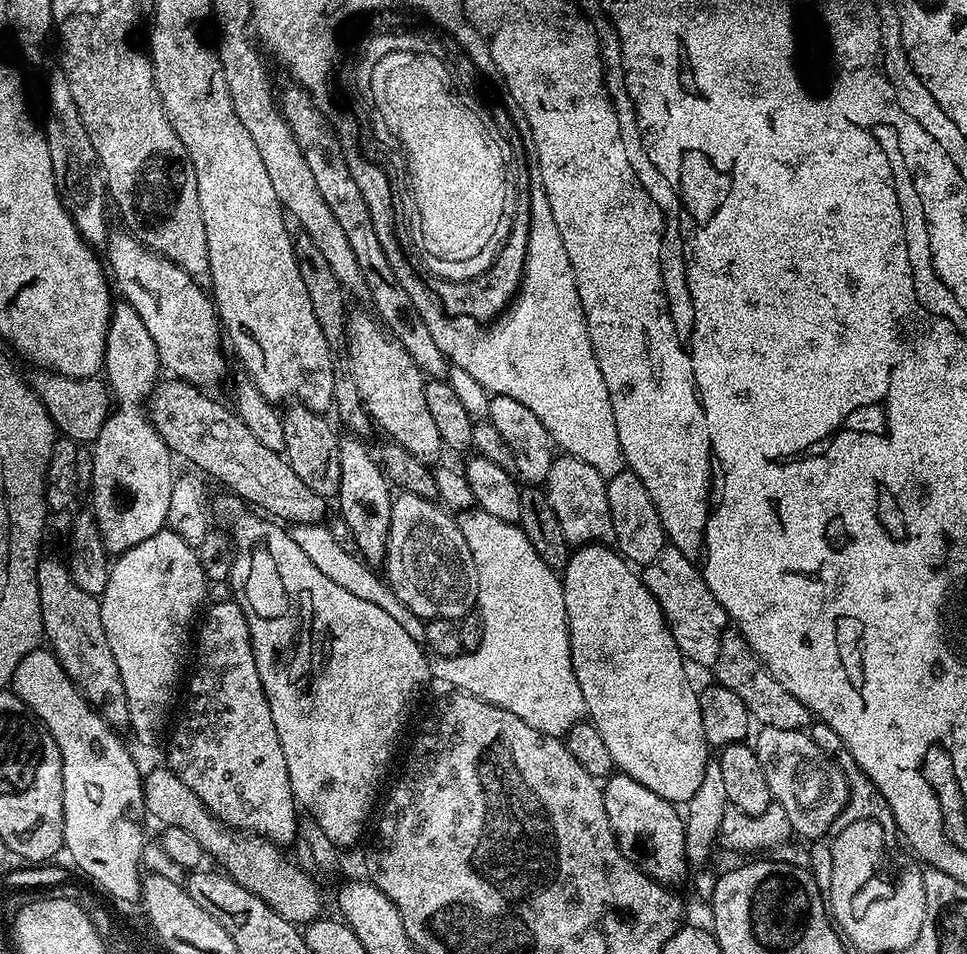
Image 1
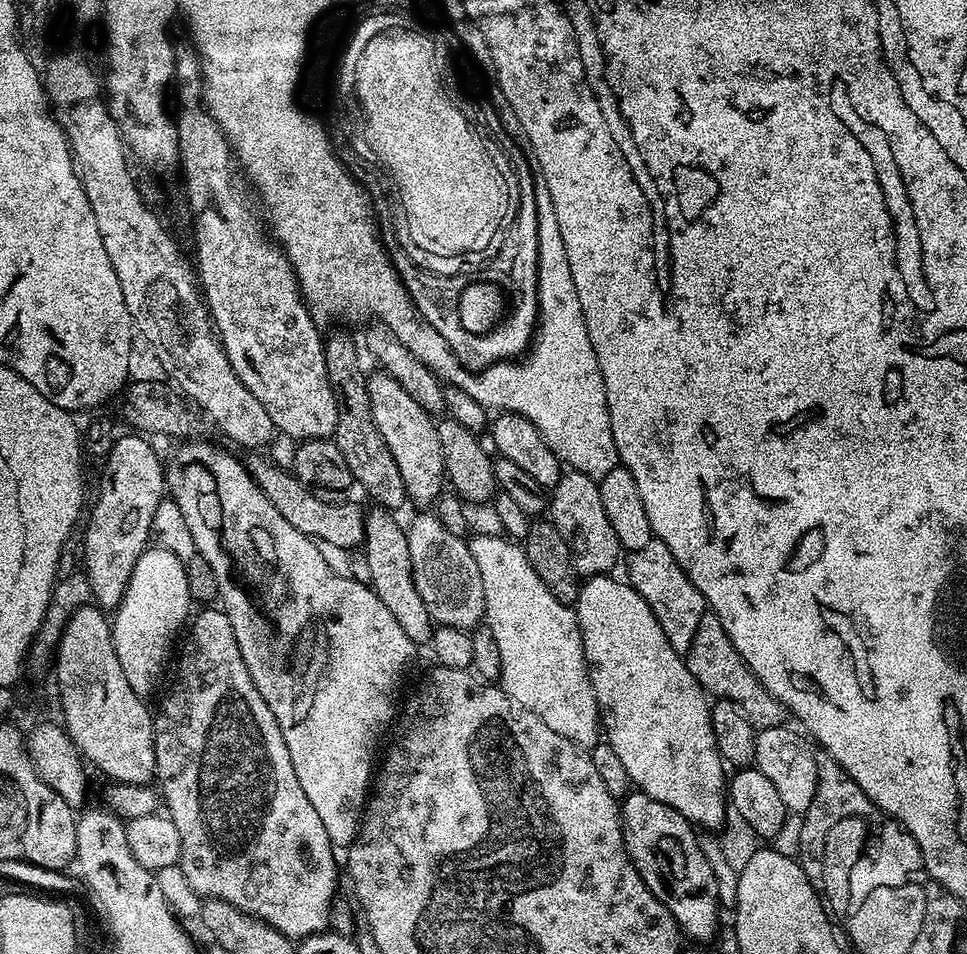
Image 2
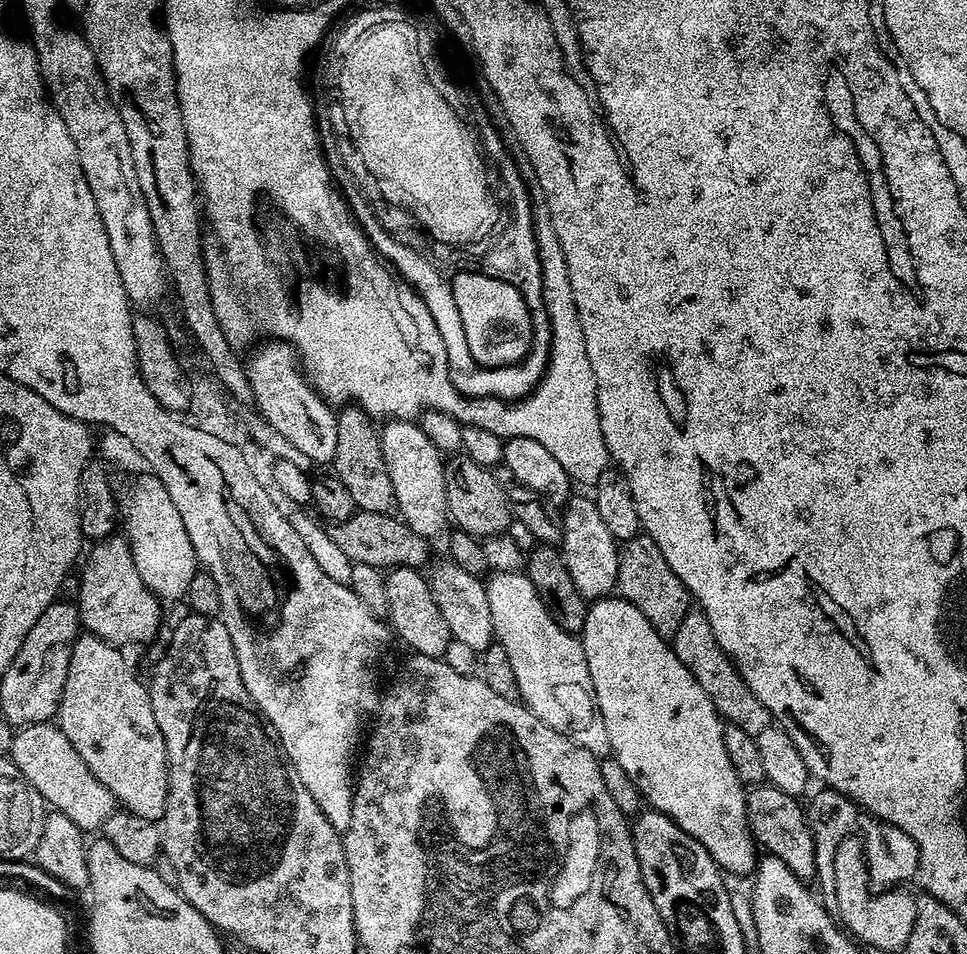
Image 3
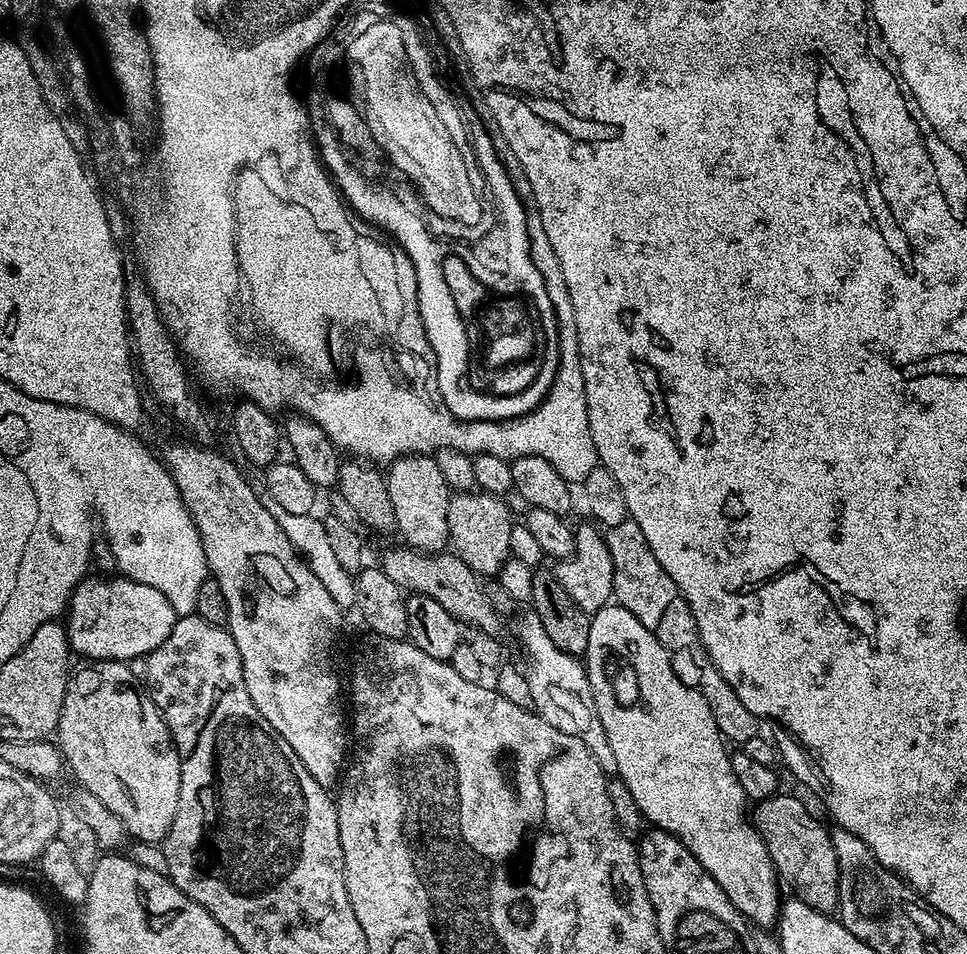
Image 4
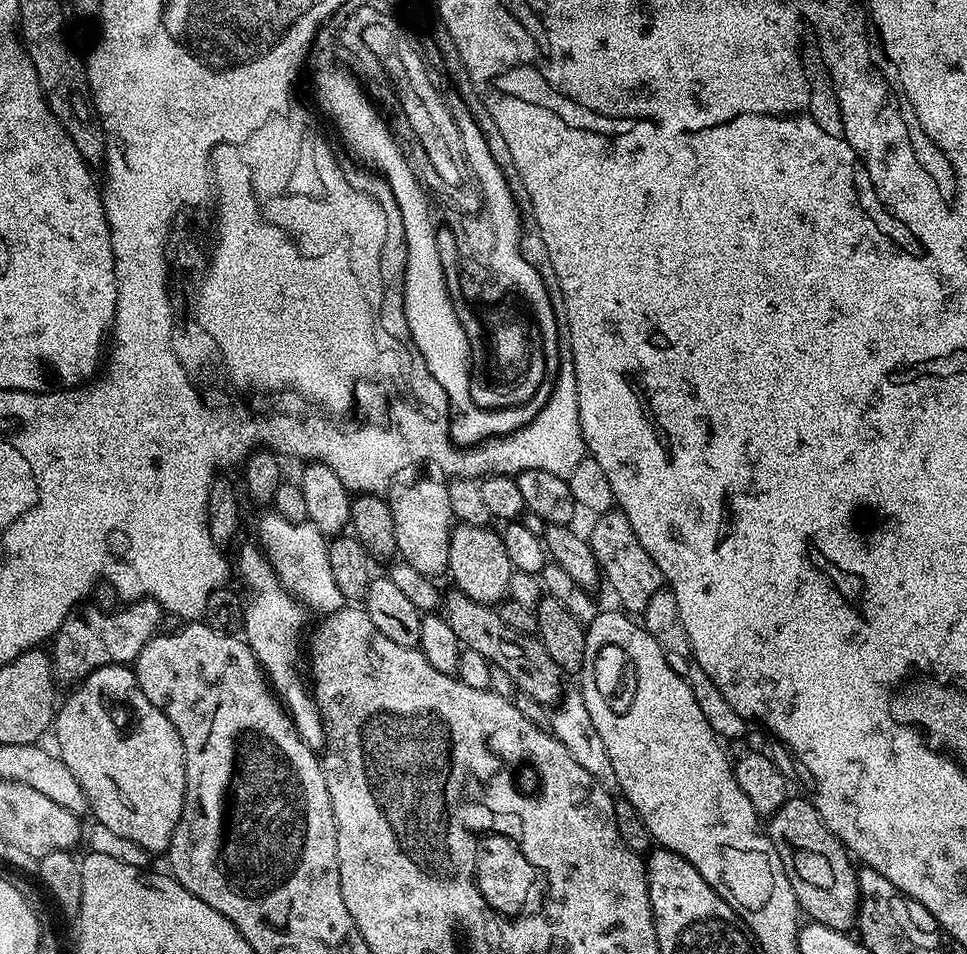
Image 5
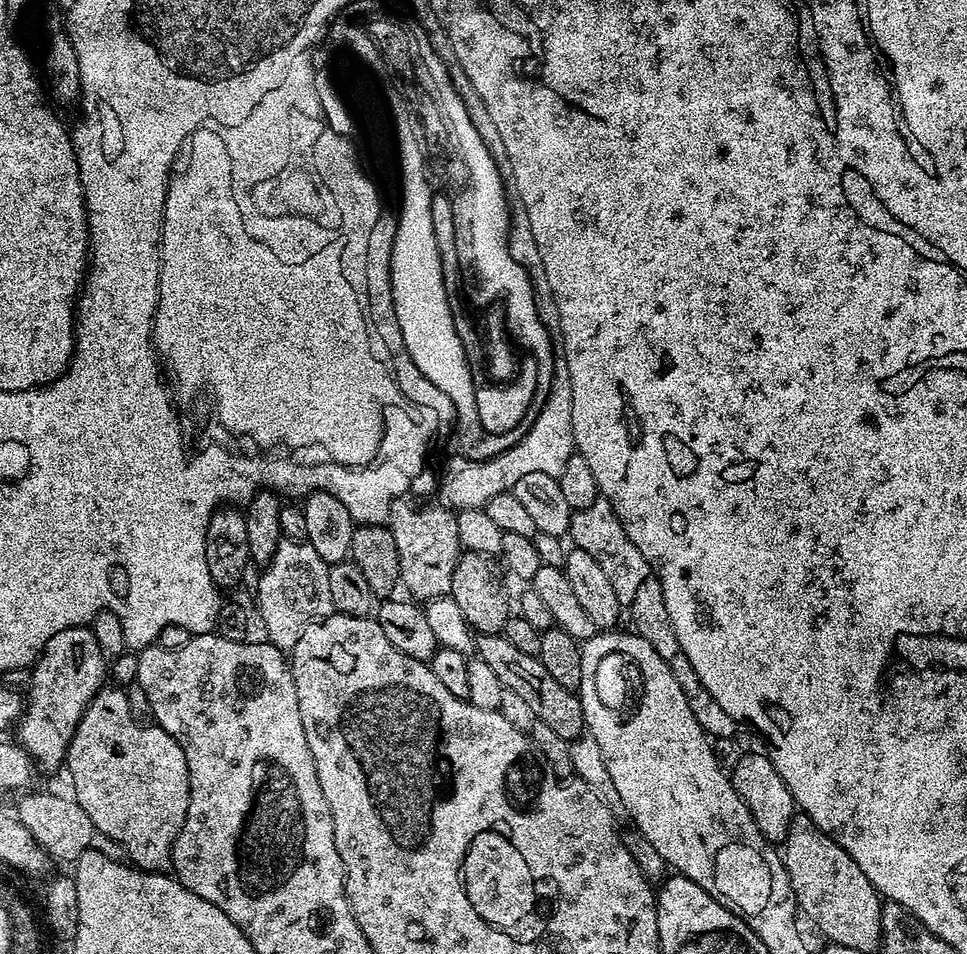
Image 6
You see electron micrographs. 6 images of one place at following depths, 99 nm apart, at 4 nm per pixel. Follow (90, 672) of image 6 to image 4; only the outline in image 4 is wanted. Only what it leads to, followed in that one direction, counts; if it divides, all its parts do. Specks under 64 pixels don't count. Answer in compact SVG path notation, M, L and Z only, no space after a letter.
M89 575L81 580L68 601L68 645L77 657L84 656L80 658L85 661L133 662L139 656L140 659L147 657L149 652L170 638L170 630L174 630L176 625L176 611L162 590L154 590L154 586L146 586L127 578L116 579Z

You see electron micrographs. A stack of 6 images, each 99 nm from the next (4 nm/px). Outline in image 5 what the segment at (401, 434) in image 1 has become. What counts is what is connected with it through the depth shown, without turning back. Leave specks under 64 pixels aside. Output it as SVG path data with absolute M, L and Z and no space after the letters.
M416 480L413 484L399 484L397 483L386 496L390 514L394 514L394 534L399 559L424 576L436 578L439 572L447 573L448 551L454 527L447 483Z

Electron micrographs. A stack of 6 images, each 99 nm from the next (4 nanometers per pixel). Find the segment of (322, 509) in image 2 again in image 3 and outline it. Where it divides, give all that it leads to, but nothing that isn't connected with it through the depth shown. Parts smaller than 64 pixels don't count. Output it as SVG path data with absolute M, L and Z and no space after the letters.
M357 510L352 513L350 518L346 518L346 522L332 524L327 531L330 538L334 540L335 545L346 554L351 562L368 563L370 566L381 570L391 570L394 568L414 568L420 570L425 567L423 564L428 560L429 541L423 536L414 534L410 530L410 526L406 526L403 520L395 515L370 514L369 512Z

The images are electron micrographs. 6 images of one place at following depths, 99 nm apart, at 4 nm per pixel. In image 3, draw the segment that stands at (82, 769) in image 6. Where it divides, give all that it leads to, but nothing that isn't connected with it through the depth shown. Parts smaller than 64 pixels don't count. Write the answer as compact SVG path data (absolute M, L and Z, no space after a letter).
M81 634L70 654L70 670L55 719L82 754L82 762L114 794L127 811L159 821L168 801L168 755L162 730L154 722L147 683L132 673L128 660L115 644Z

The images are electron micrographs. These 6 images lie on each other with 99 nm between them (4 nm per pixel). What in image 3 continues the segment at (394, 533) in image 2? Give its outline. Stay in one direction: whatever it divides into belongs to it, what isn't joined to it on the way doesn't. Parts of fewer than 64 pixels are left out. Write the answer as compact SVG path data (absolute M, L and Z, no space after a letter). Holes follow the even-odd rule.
M394 568L385 575L387 611L386 620L391 631L396 632L412 647L417 656L443 657L452 635L438 602L434 602L432 585L423 571L414 568ZM424 575L424 576L423 576Z

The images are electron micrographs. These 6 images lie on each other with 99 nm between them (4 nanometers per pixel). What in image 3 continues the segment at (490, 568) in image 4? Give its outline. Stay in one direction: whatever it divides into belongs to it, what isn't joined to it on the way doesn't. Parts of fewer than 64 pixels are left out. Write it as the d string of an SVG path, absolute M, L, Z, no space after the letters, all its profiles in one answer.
M452 454L447 457L444 473L448 515L457 529L477 538L507 533L508 525L513 521L512 503L509 502L508 492L500 485L497 473L493 469L478 466L478 462L474 462L469 456Z

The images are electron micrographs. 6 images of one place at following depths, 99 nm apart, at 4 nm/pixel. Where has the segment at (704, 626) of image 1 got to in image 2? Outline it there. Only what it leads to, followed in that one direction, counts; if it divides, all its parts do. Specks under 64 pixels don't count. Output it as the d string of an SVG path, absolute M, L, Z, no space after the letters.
M653 538L650 542L646 542L646 546L642 546L642 550L627 553L622 564L623 568L626 583L640 595L646 606L650 606L650 610L654 610L654 618L658 618L658 626L662 626L662 634L666 634L666 642L670 642L670 646L674 646L676 652L686 654L694 642L694 634L698 634L698 622L702 622L706 605L704 595L694 586L694 582L690 582L682 566L670 554L666 542Z

